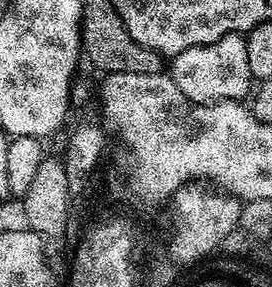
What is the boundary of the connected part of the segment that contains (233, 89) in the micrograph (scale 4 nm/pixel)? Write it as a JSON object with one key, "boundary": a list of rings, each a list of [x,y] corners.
{"boundary":[[[241,33],[225,34],[212,44],[184,48],[184,52],[169,59],[168,73],[176,88],[180,88],[180,92],[184,92],[184,96],[188,96],[194,102],[242,100],[245,99],[246,93],[251,93],[248,48]]]}

